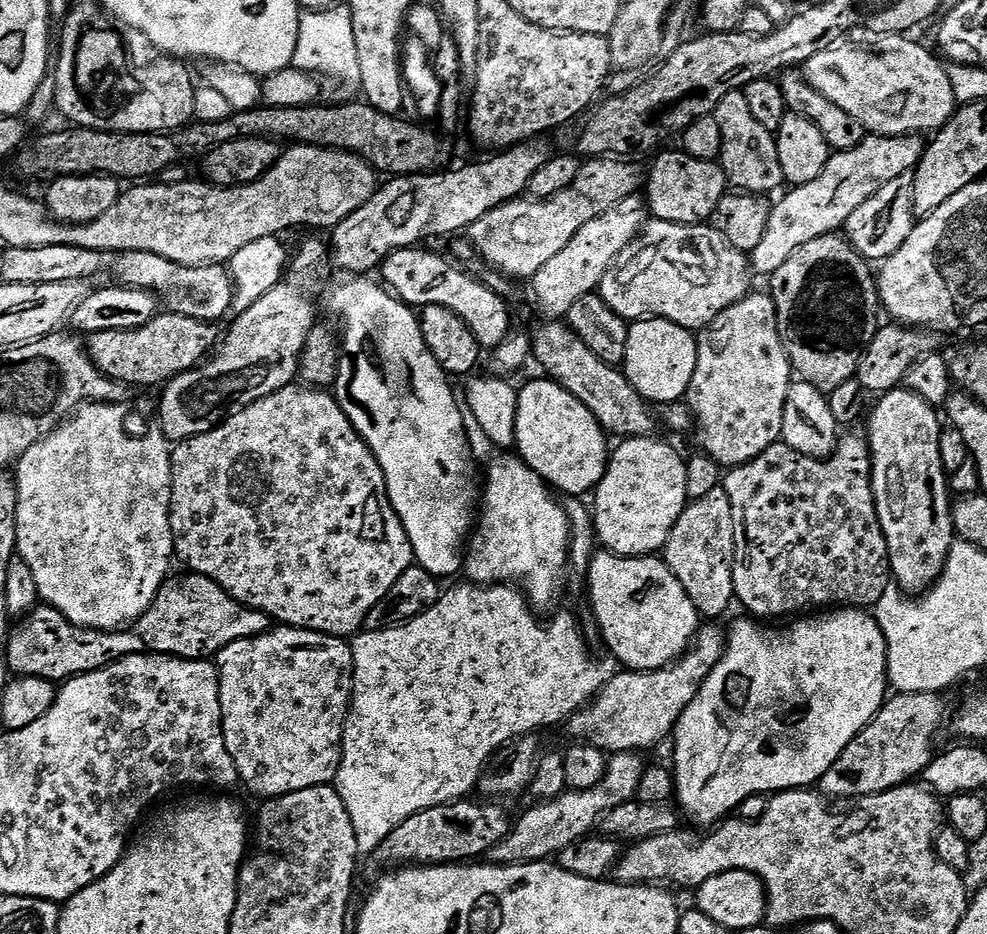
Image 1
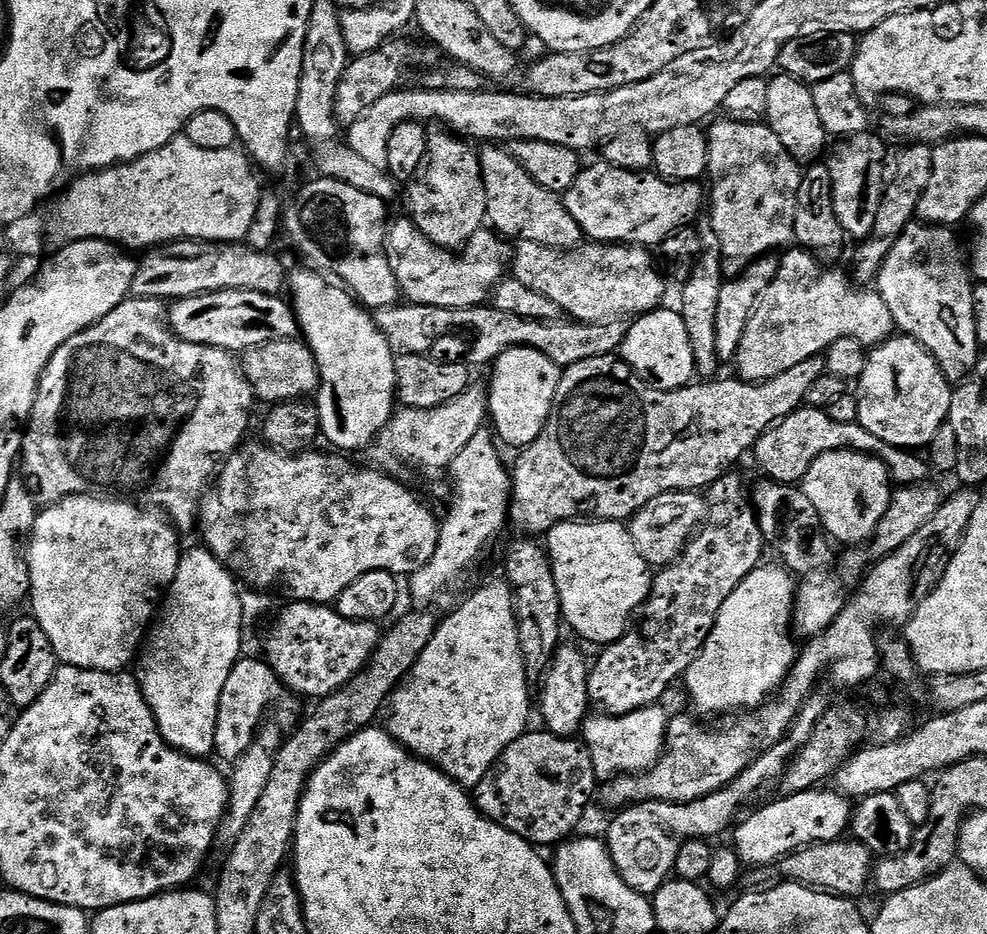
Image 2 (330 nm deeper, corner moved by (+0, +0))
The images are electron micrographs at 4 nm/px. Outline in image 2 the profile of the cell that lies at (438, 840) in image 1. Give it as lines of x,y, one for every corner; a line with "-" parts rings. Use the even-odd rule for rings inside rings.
529,730
520,736
496,760
496,765
484,775
482,782
474,790
474,803
478,811
488,820
500,824
506,830
518,834
518,838
533,846
540,844
559,845
573,835
580,824
584,811
592,796
597,795
598,781
590,750
583,739
571,736
556,736
547,730

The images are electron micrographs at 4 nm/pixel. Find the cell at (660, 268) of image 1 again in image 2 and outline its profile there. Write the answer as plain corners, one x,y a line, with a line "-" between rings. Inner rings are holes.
521,240
515,245
516,257
511,257
510,272
515,280
530,286
530,290
538,290
538,294
546,294
550,302
560,308
565,317
581,324
607,324
620,322
627,318
643,316
645,312
655,312
665,303
665,277
656,273
656,264
647,247
629,246
626,244
602,244
599,242
584,242
579,248
561,250
547,248
538,242

